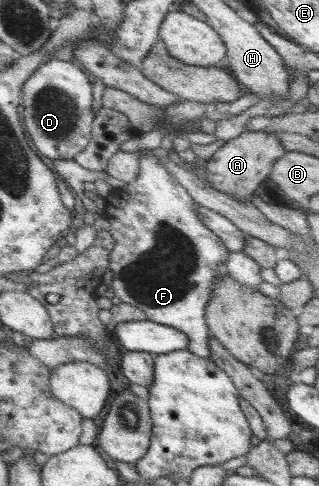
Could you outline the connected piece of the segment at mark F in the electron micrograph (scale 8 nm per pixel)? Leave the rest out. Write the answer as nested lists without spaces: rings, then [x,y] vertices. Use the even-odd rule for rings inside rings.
[[[139,150],[139,174],[135,181],[125,185],[121,193],[106,197],[104,217],[111,224],[108,232],[113,236],[114,248],[109,254],[109,269],[114,273],[111,289],[121,301],[142,309],[149,321],[178,329],[188,339],[188,350],[197,357],[209,358],[210,333],[205,319],[208,301],[212,298],[219,265],[225,265],[229,250],[201,220],[195,201],[171,176],[162,160],[149,150]]]

